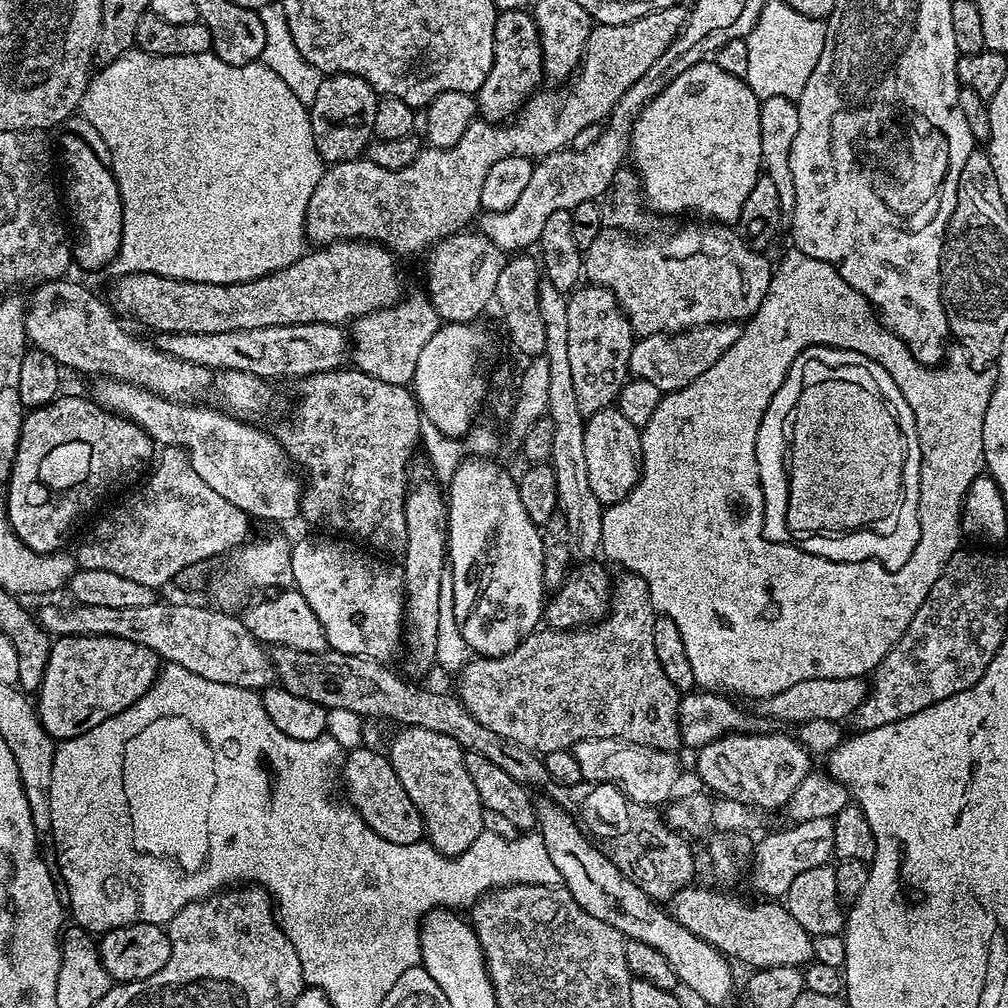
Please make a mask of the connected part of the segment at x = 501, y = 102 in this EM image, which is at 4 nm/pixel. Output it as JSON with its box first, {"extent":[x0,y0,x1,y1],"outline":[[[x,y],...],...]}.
{"extent":[474,8,545,124],"outline":[[[519,8],[496,13],[494,26],[494,62],[486,82],[474,93],[478,116],[491,124],[508,122],[524,107],[524,103],[537,91],[539,80],[545,79],[544,60],[540,49],[540,31],[531,11]]]}

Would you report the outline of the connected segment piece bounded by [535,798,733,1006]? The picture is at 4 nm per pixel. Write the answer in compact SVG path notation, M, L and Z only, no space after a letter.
M551 798L537 799L535 805L538 835L544 843L544 852L549 855L550 862L558 870L560 884L568 889L574 900L588 914L594 914L594 918L614 926L614 930L622 933L625 940L637 940L646 942L646 946L654 946L654 950L658 950L662 958L670 962L670 970L674 970L677 981L690 986L702 998L705 1005L726 1003L728 995L732 992L731 966L733 965L729 957L717 950L713 944L708 944L702 938L690 934L690 930L686 930L686 926L678 923L671 911L664 909L663 912L660 909L663 907L657 901L649 898L642 890L638 890L638 886L634 886L634 882L630 882L630 878L626 878L626 874L622 874L622 870L618 870L618 866L614 866L614 862L610 862L610 858L606 858L606 854L602 854L602 850L596 848L596 845L588 839L584 829L580 827L576 817L567 812L562 805L556 804Z

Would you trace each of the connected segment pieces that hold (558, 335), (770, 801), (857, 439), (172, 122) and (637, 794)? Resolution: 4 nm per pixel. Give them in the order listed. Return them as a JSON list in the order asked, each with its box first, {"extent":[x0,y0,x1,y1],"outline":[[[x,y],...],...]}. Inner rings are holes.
[{"extent":[536,279,605,558],"outline":[[[541,279],[536,286],[538,311],[542,314],[544,327],[544,355],[542,359],[549,366],[549,398],[546,419],[553,424],[553,441],[548,460],[554,470],[556,483],[556,507],[566,518],[566,526],[570,528],[575,551],[581,557],[592,558],[597,555],[602,538],[602,518],[605,505],[594,498],[594,490],[590,490],[590,474],[586,471],[586,442],[584,441],[585,417],[578,410],[578,398],[574,391],[574,381],[570,379],[570,357],[566,355],[566,310],[568,296],[554,290],[549,280]]]},{"extent":[695,730,810,810],"outline":[[[775,730],[757,735],[730,733],[700,748],[695,756],[701,782],[713,788],[708,790],[717,797],[737,800],[757,810],[783,809],[810,771],[808,749],[791,735],[782,736]]]},{"extent":[750,344,928,574],"outline":[[[804,344],[804,345],[803,345],[803,346],[798,346],[798,351],[797,351],[797,352],[795,352],[795,354],[790,354],[790,358],[789,358],[789,360],[788,360],[788,368],[784,368],[784,369],[783,369],[783,370],[782,370],[782,375],[781,375],[781,376],[780,376],[780,384],[776,384],[776,385],[775,385],[775,386],[774,386],[774,387],[773,387],[773,388],[772,388],[772,392],[767,392],[767,394],[766,394],[766,403],[765,403],[765,404],[764,404],[764,409],[762,409],[762,410],[758,410],[758,418],[757,418],[757,419],[756,419],[756,433],[755,433],[755,434],[752,434],[752,435],[750,435],[750,463],[751,463],[751,465],[752,465],[752,467],[753,467],[753,470],[754,470],[754,480],[753,480],[753,485],[754,485],[754,486],[760,486],[760,487],[761,487],[761,490],[762,490],[762,494],[763,494],[763,495],[764,495],[764,528],[765,528],[765,529],[766,529],[766,530],[767,530],[767,531],[768,531],[768,536],[774,536],[774,538],[775,538],[775,539],[776,539],[776,540],[777,540],[777,539],[778,539],[778,538],[786,538],[786,540],[788,540],[788,542],[794,542],[794,544],[796,544],[796,552],[800,552],[800,556],[812,556],[812,560],[824,560],[824,564],[876,564],[876,568],[880,568],[880,572],[888,572],[888,574],[896,574],[896,572],[904,572],[904,568],[908,568],[908,564],[909,564],[909,562],[911,562],[911,560],[912,560],[912,556],[916,556],[916,547],[918,547],[918,546],[919,546],[919,544],[920,544],[920,543],[922,543],[922,542],[923,542],[923,541],[924,541],[924,527],[925,527],[925,526],[926,526],[926,525],[927,525],[927,524],[928,524],[928,523],[927,523],[927,522],[926,522],[926,521],[924,521],[924,520],[923,520],[923,518],[922,518],[922,489],[923,489],[923,488],[924,488],[924,444],[923,444],[923,442],[922,442],[922,434],[923,434],[923,433],[924,433],[924,429],[922,429],[922,428],[920,428],[920,427],[919,427],[919,426],[918,426],[918,422],[917,422],[917,420],[916,420],[916,408],[915,408],[915,407],[913,407],[913,405],[912,405],[912,403],[910,403],[910,402],[906,402],[906,394],[905,394],[905,393],[903,393],[903,391],[902,391],[902,389],[901,389],[901,388],[900,388],[900,382],[899,382],[899,381],[898,381],[898,380],[896,380],[896,378],[895,378],[895,377],[894,377],[894,376],[892,376],[892,372],[891,372],[891,371],[890,371],[890,369],[889,369],[889,368],[884,368],[884,363],[882,363],[882,362],[881,362],[881,360],[875,360],[875,357],[873,357],[873,356],[869,356],[869,354],[867,354],[867,353],[866,353],[866,352],[855,352],[855,350],[842,350],[842,349],[841,349],[841,348],[834,348],[834,347],[822,347],[822,346],[817,346],[817,345],[814,345],[814,344]],[[792,412],[806,412],[806,418],[800,418],[800,420],[806,420],[806,430],[804,430],[804,434],[806,434],[806,436],[804,436],[804,442],[822,442],[822,444],[824,444],[824,442],[826,442],[826,444],[828,444],[828,446],[826,446],[826,452],[828,452],[828,454],[824,454],[824,456],[828,456],[828,460],[830,460],[830,452],[832,452],[832,460],[834,460],[834,462],[832,462],[832,464],[830,464],[830,462],[826,462],[826,458],[822,458],[822,460],[824,460],[824,462],[822,462],[822,464],[816,464],[816,466],[818,466],[818,468],[820,468],[820,470],[818,470],[818,474],[816,474],[816,478],[824,478],[824,488],[828,488],[828,490],[830,490],[830,494],[832,494],[832,492],[834,492],[834,504],[836,504],[836,502],[844,502],[844,504],[846,504],[846,502],[848,502],[848,504],[850,504],[850,506],[854,506],[854,498],[890,498],[890,502],[884,502],[884,504],[880,504],[880,506],[892,506],[892,516],[886,516],[886,518],[888,518],[888,520],[884,520],[884,522],[874,522],[874,524],[872,524],[872,526],[862,526],[862,528],[858,528],[858,530],[854,530],[854,526],[848,526],[848,528],[834,528],[834,530],[794,530],[794,528],[792,528],[792,526],[790,526],[790,524],[792,524],[792,522],[788,522],[788,524],[786,524],[786,522],[784,522],[784,518],[788,518],[788,516],[784,516],[784,506],[786,506],[786,498],[788,498],[788,496],[786,496],[786,494],[788,494],[788,490],[786,490],[786,488],[784,488],[784,474],[782,474],[782,446],[784,446],[784,444],[782,444],[782,430],[784,430],[784,426],[786,426],[786,424],[790,424],[790,418],[788,418],[788,416],[790,416],[790,414],[792,414]],[[838,452],[840,452],[840,456],[842,456],[842,458],[840,458],[840,462],[838,462],[838,460],[836,460],[836,454],[838,454]]]},{"extent":[69,50,326,284],"outline":[[[133,50],[122,54],[114,62],[103,65],[94,78],[89,79],[88,89],[78,112],[80,116],[69,121],[69,129],[83,138],[104,165],[111,167],[124,203],[122,242],[116,259],[110,265],[111,271],[116,271],[116,274],[153,272],[175,280],[203,284],[237,284],[262,278],[267,272],[282,270],[304,255],[306,210],[326,165],[314,142],[309,107],[300,102],[282,78],[261,61],[230,64],[218,58],[215,51],[194,55],[151,56],[148,52]]]},{"extent":[570,738,680,805],"outline":[[[590,738],[574,745],[570,751],[582,766],[584,780],[593,784],[612,784],[619,792],[639,804],[663,805],[673,799],[680,764],[676,752],[658,750],[641,744],[627,744],[614,738]]]}]

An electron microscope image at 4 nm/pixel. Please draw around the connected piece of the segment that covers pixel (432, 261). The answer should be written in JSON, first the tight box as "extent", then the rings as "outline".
{"extent":[426,234,508,324],"outline":[[[483,234],[447,236],[427,253],[428,289],[426,295],[432,301],[441,321],[449,324],[465,324],[477,319],[476,315],[487,304],[493,303],[498,277],[502,266],[506,266],[508,256],[503,248]]]}

